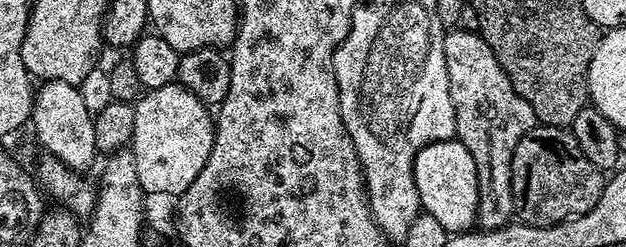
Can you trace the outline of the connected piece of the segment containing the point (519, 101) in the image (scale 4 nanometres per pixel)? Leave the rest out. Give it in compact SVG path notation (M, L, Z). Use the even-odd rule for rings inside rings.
M450 29L442 36L444 41L444 65L448 69L448 89L452 93L452 109L456 113L456 138L462 142L464 149L472 153L472 161L476 161L476 177L478 178L478 218L477 226L483 231L491 231L504 227L515 218L514 198L512 197L512 153L516 145L536 125L534 110L520 93L508 81L508 73L496 61L496 53L482 39L477 30L462 31Z

